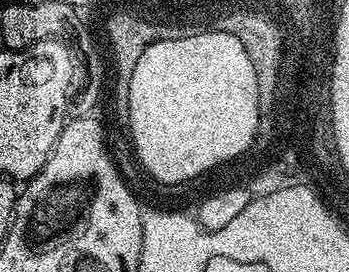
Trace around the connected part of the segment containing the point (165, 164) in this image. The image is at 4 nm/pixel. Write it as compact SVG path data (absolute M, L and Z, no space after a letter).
M216 31L212 35L190 38L189 41L158 43L141 58L133 76L134 132L150 175L164 181L180 181L191 177L213 162L222 162L240 153L254 135L254 124L259 121L259 91L255 83L255 67L243 51L243 43L235 35Z

